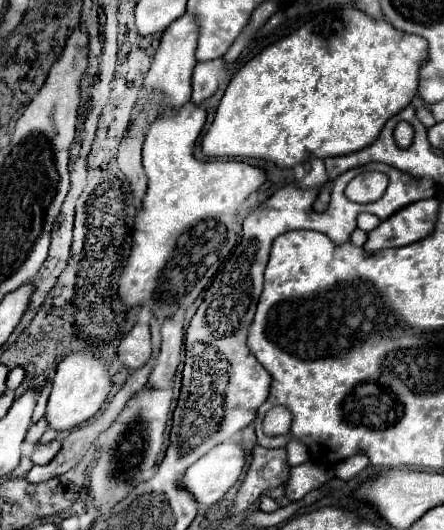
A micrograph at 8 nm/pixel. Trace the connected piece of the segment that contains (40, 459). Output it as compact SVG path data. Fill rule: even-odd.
M51 441L47 445L35 445L33 447L33 453L31 453L31 461L35 465L47 465L49 461L53 461L53 457L59 453L61 449L61 443L59 441Z

